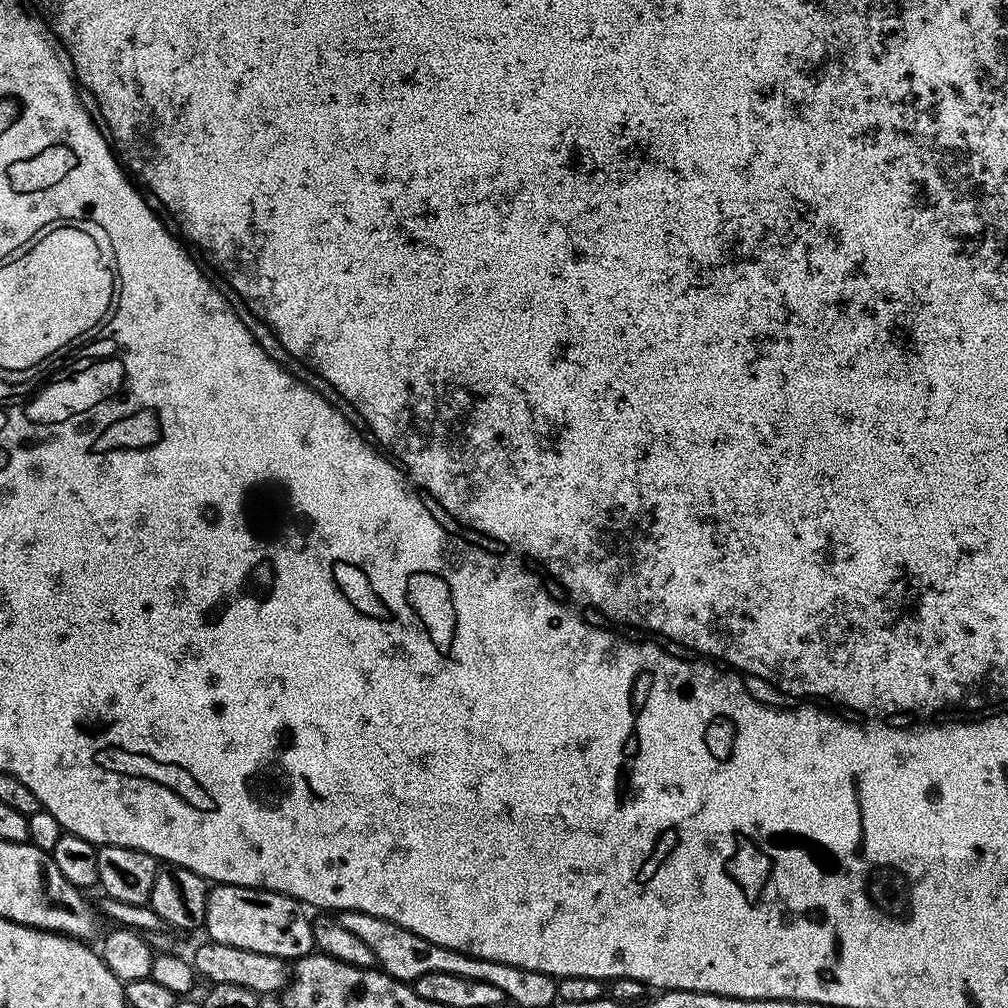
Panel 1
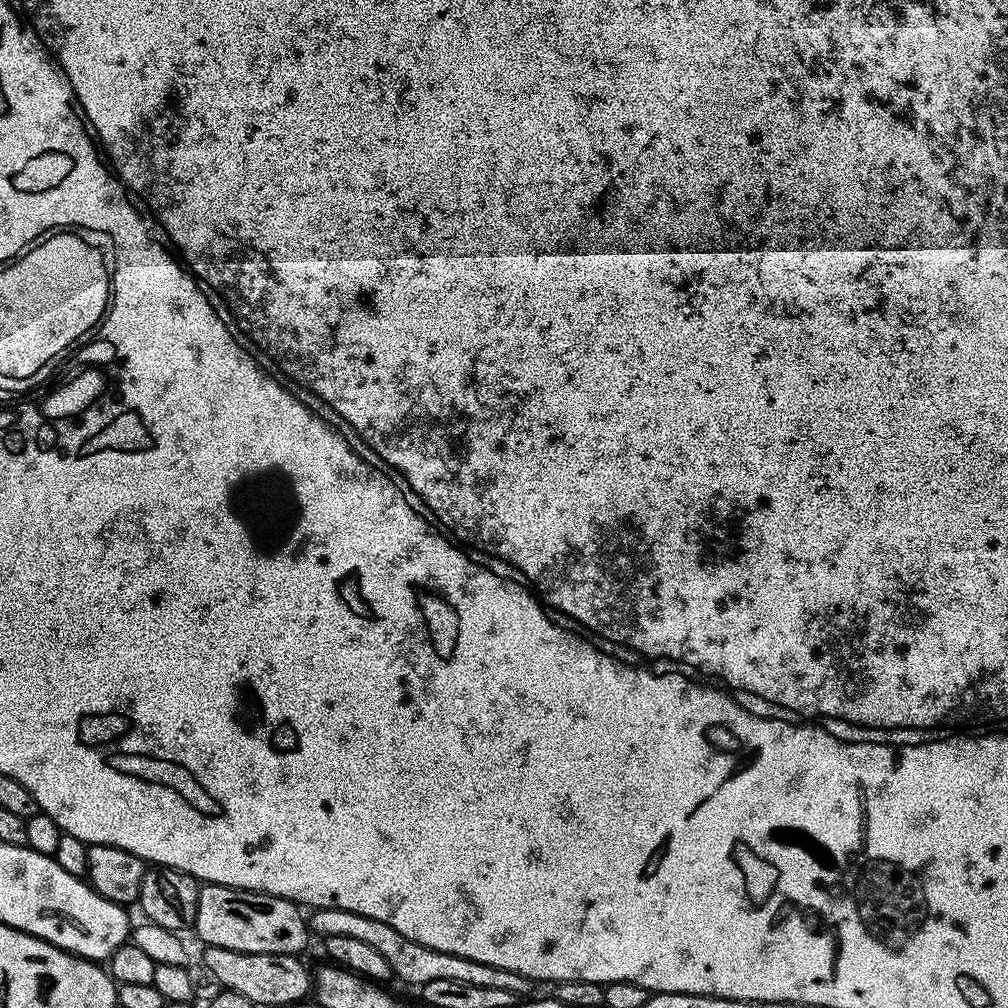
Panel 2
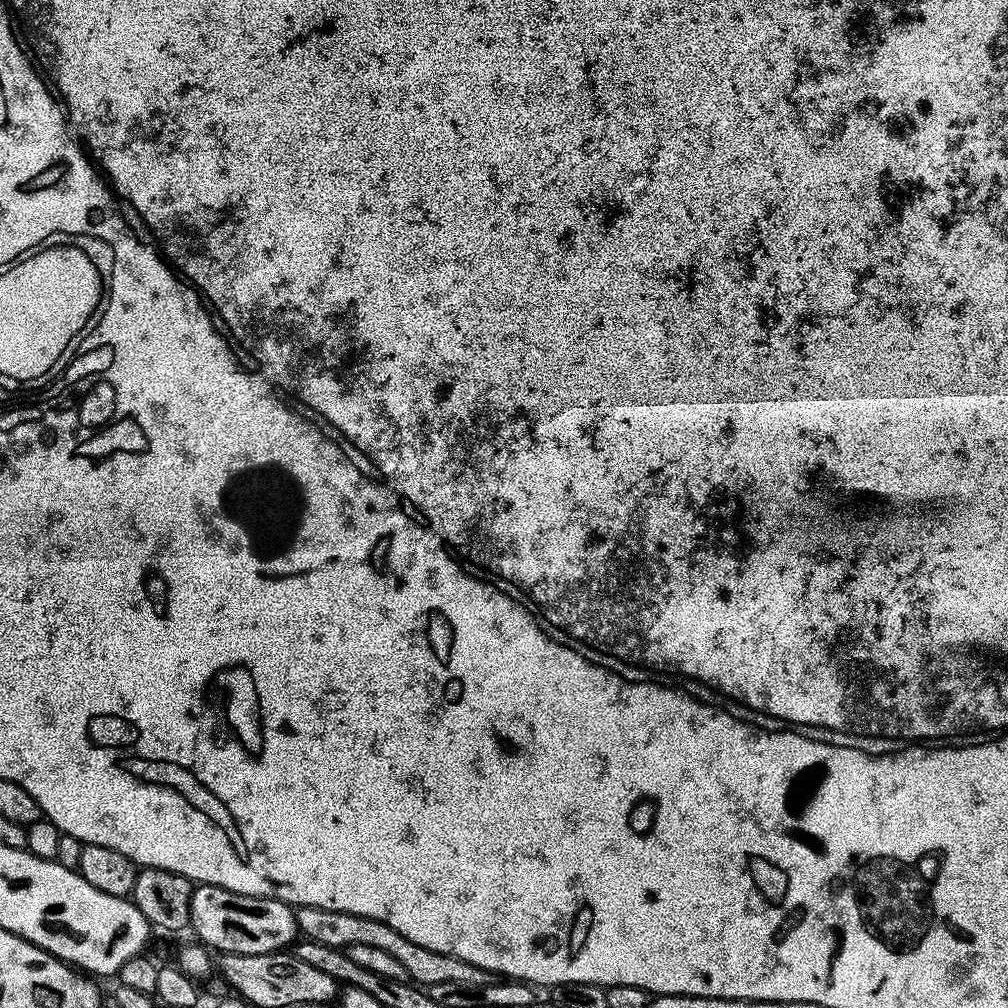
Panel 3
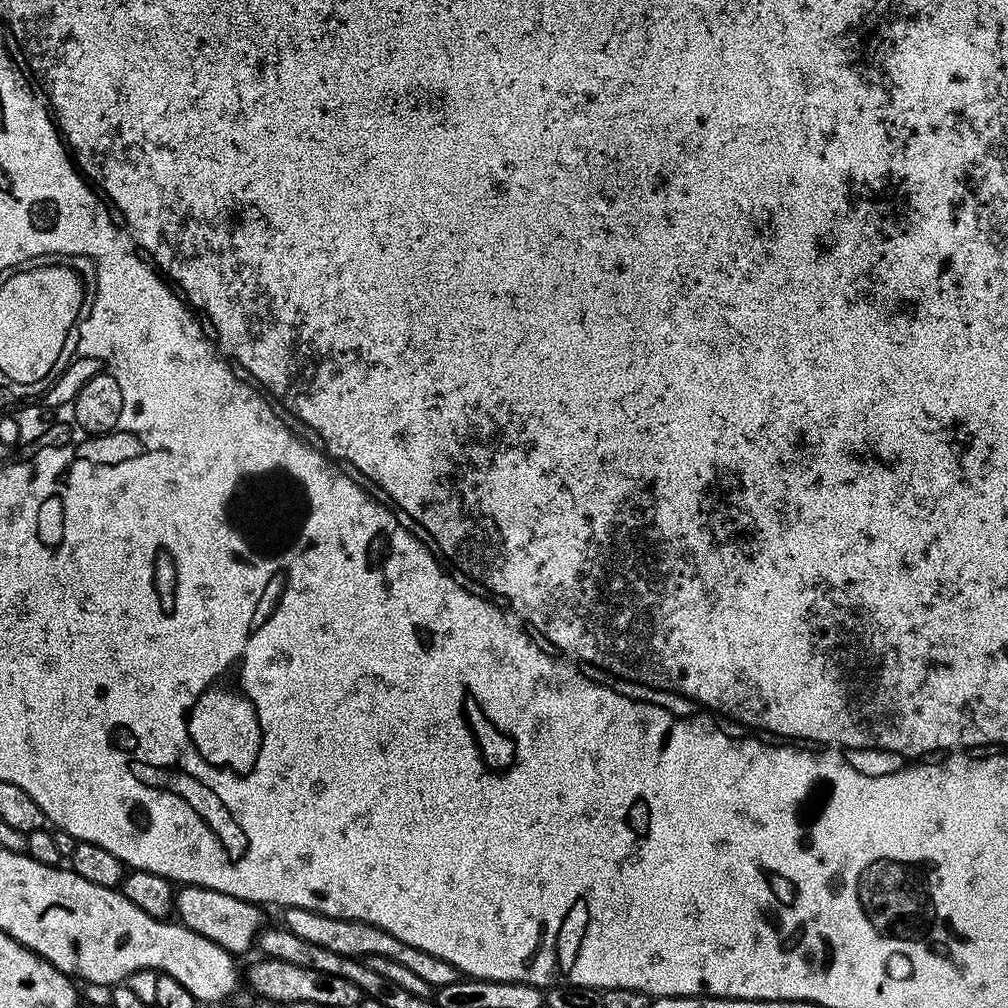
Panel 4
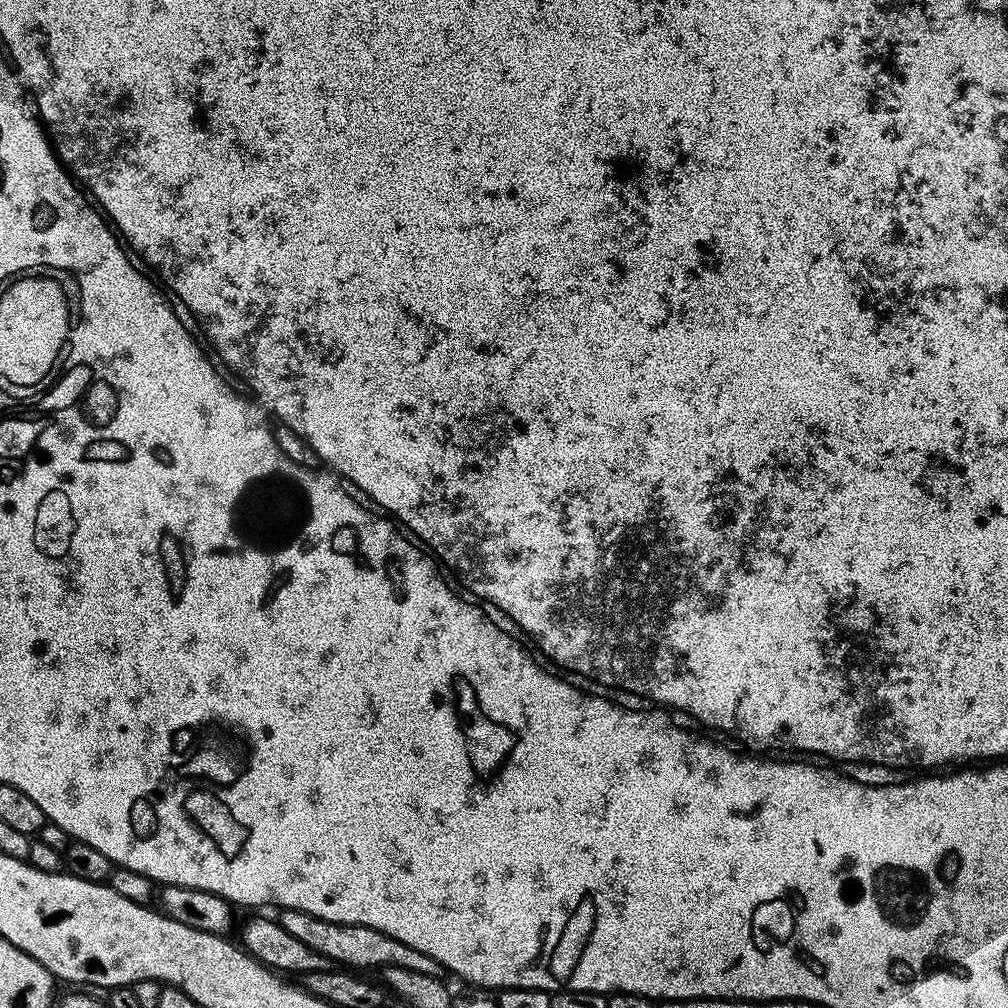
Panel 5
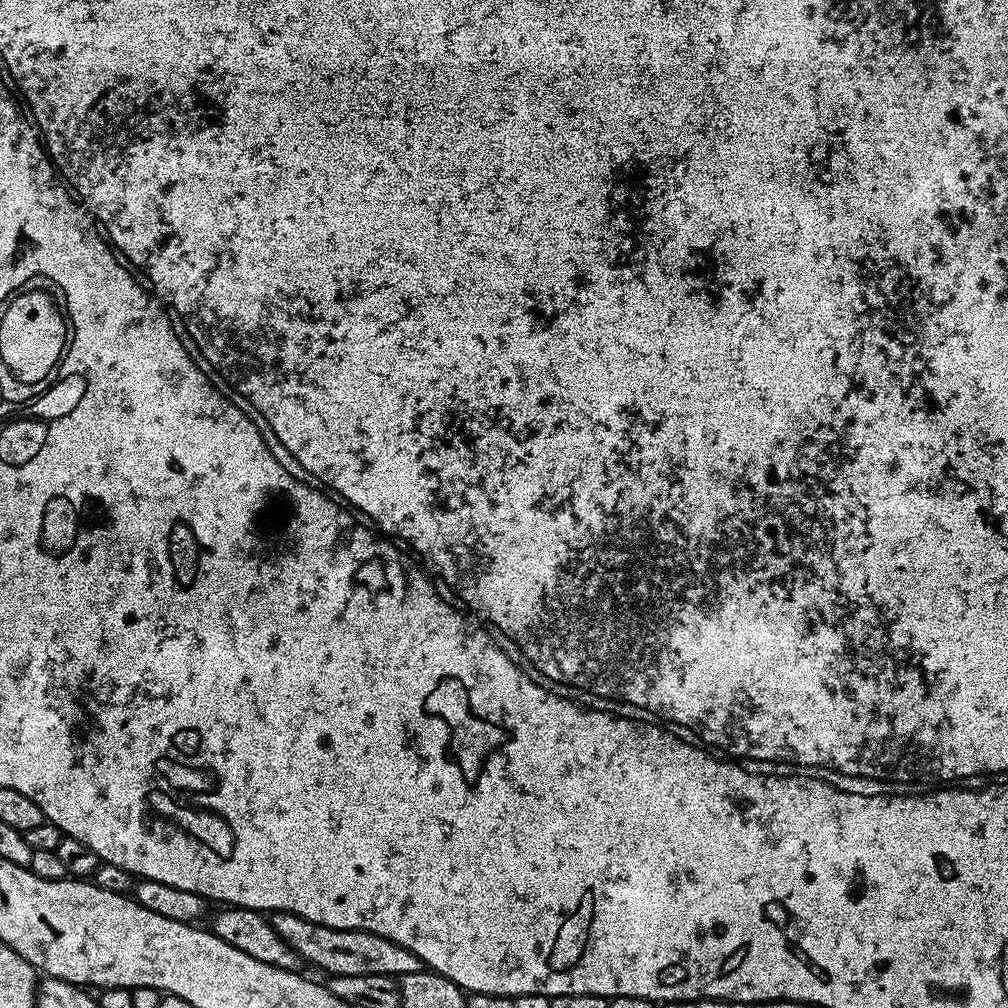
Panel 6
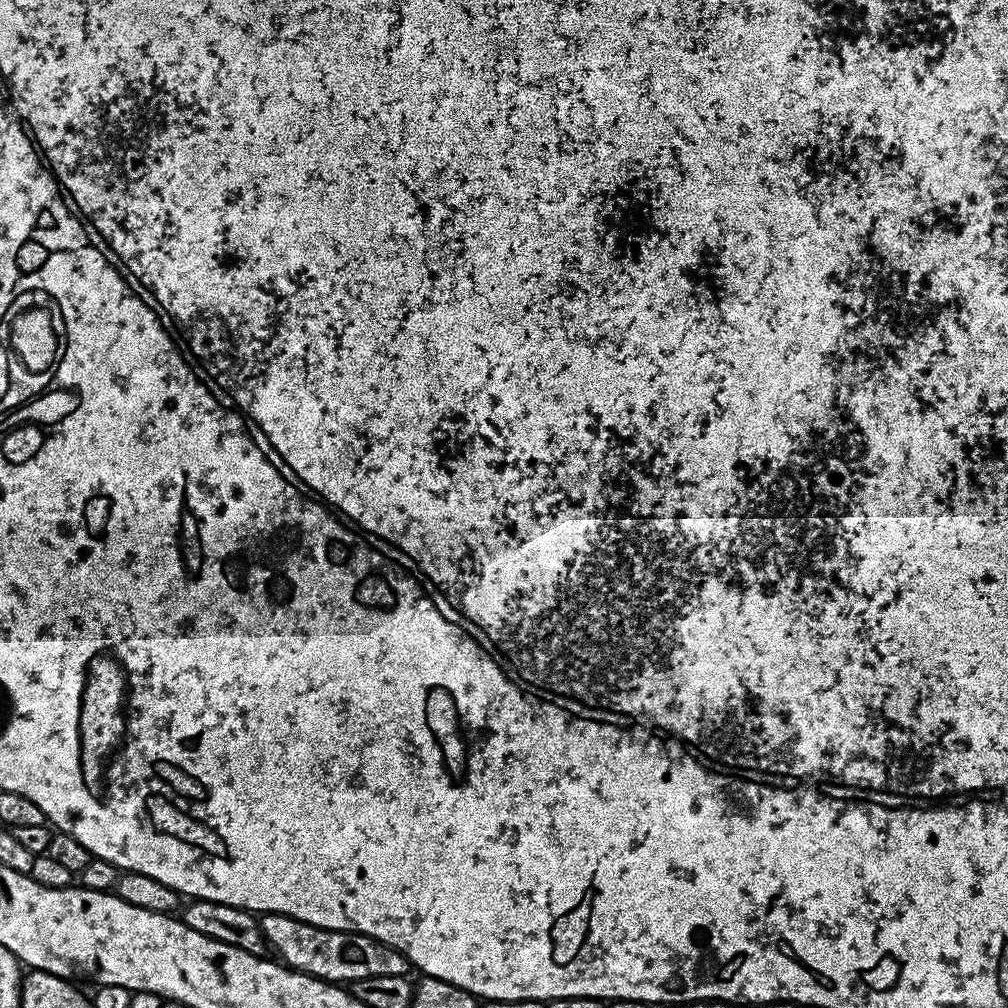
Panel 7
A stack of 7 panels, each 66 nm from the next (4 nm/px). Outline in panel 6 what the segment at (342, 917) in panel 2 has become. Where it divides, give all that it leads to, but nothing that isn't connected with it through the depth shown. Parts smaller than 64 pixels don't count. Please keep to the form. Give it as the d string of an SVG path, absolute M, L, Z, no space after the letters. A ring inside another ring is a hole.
M273 912L270 919L274 930L282 934L285 942L299 954L301 961L305 965L313 964L314 967L321 968L324 974L386 974L399 978L425 971L424 964L413 952L406 950L406 946L398 946L398 942L390 942L390 938L369 932L322 926L293 912Z

